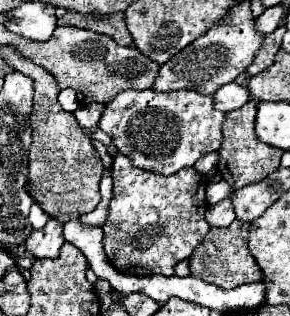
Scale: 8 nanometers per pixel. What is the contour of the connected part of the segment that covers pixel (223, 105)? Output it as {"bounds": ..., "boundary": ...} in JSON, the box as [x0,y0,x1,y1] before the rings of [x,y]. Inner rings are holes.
{"bounds":[212,83,248,113],"boundary":[[[226,83],[224,87],[220,87],[220,91],[212,95],[212,99],[218,111],[228,113],[234,109],[240,109],[248,101],[248,89],[238,83]]]}

